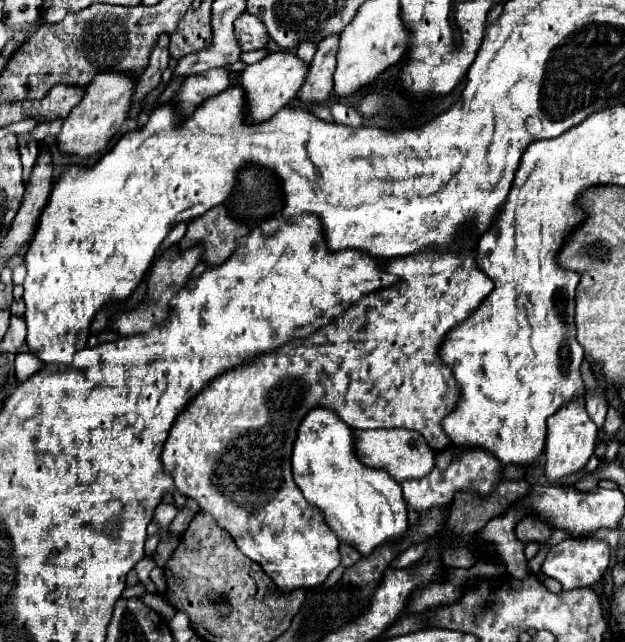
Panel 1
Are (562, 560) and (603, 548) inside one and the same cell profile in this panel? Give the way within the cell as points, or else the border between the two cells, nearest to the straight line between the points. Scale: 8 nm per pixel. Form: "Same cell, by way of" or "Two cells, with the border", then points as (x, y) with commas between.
Same cell, by way of (570, 561), (579, 554)

